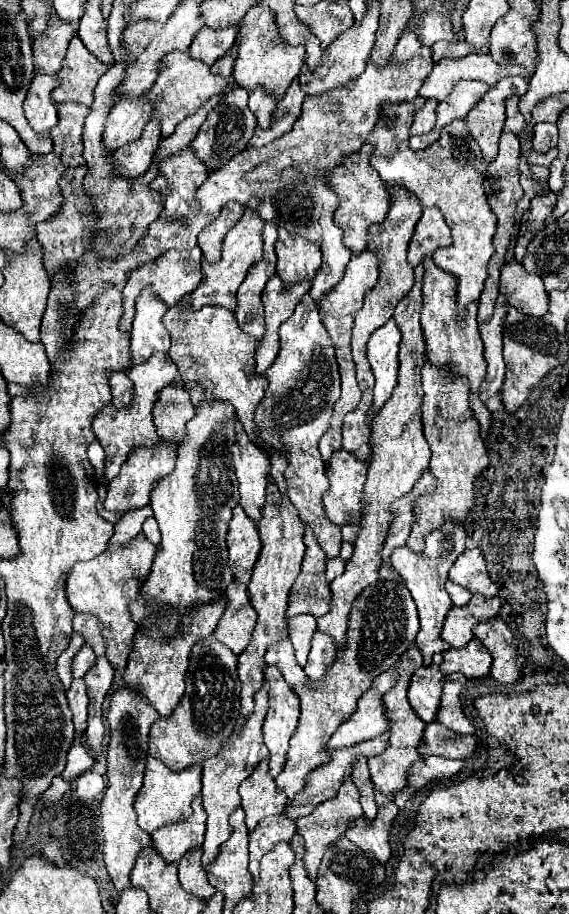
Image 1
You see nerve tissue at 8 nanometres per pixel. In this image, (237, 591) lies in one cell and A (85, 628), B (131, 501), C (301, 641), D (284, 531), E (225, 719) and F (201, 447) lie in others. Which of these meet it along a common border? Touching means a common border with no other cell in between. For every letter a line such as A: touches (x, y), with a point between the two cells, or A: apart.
A: apart
B: apart
C: apart
D: touches (256, 618)
E: touches (224, 644)
F: touches (228, 586)

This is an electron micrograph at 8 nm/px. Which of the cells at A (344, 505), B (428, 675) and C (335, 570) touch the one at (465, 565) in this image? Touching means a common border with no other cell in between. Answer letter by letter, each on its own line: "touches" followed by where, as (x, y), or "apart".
A: apart
B: apart
C: apart

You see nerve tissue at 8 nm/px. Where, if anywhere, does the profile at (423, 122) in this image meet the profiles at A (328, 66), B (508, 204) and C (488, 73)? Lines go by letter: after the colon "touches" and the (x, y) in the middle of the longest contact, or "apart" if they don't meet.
A: apart
B: apart
C: touches (433, 98)

